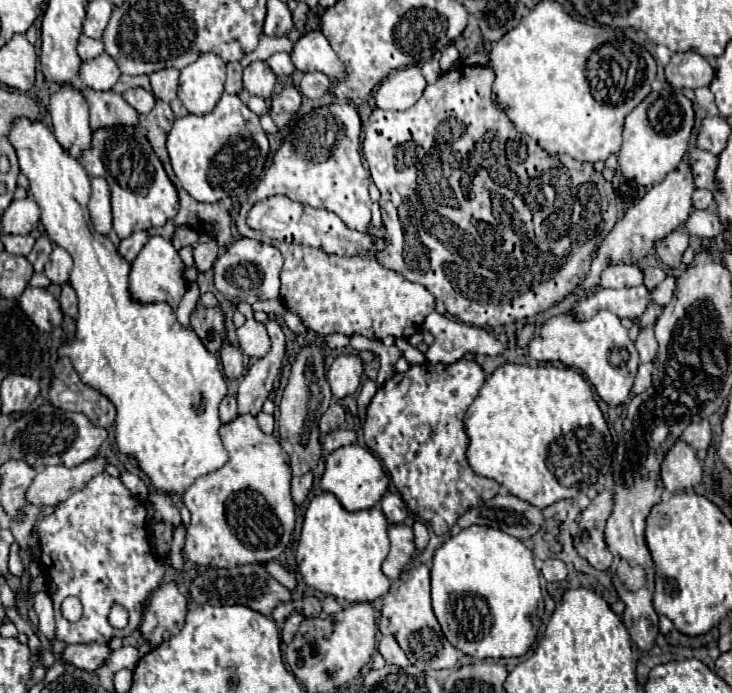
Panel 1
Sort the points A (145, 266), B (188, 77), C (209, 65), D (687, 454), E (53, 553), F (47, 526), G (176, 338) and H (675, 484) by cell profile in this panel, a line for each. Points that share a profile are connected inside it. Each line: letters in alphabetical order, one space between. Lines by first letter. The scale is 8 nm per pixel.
A
B C
D H
E F
G

